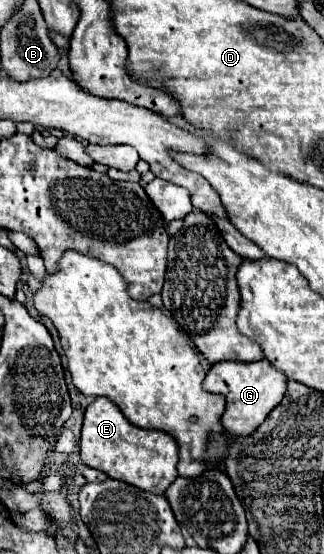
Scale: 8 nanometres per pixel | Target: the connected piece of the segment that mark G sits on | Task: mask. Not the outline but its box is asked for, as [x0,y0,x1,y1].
[203,360,287,466]

